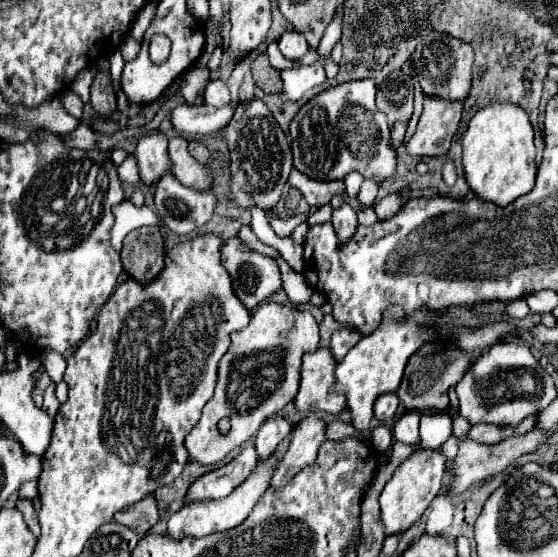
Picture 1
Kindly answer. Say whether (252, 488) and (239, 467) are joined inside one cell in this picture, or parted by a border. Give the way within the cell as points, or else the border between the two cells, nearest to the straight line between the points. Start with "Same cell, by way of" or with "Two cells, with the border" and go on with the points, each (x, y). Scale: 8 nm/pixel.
Two cells, with the border (207, 500), (227, 498), (227, 495), (230, 495), (239, 485), (242, 485), (259, 466)

